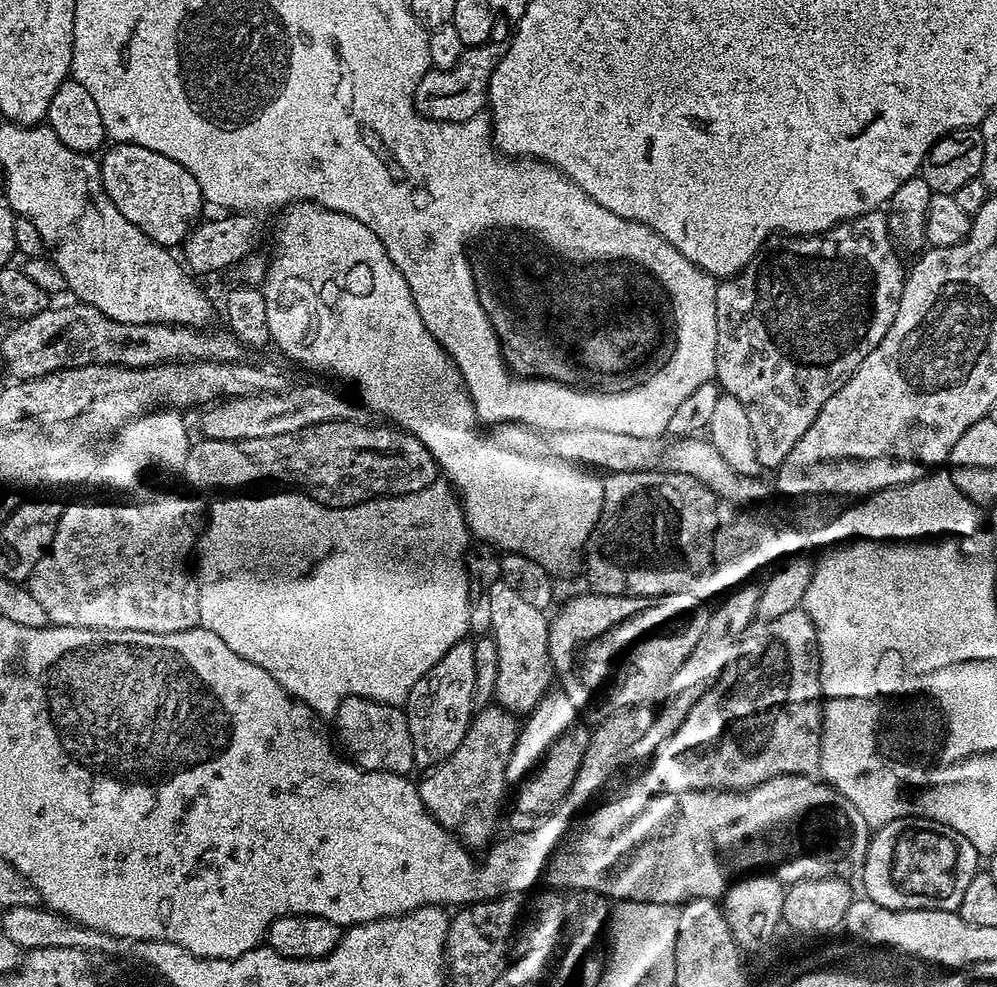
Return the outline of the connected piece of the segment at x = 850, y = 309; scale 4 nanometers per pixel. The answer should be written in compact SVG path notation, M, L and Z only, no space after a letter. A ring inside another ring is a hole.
M877 210L867 212L858 218L849 220L846 224L839 224L830 229L829 232L822 232L819 236L789 236L787 234L777 234L765 242L764 247L760 249L759 254L750 261L737 276L729 276L721 279L716 286L716 375L714 377L717 384L727 395L738 398L738 402L742 402L742 407L746 410L746 414L750 417L750 426L754 430L754 451L758 454L758 462L761 469L775 470L782 466L782 462L786 462L786 454L790 454L790 450L794 450L798 438L802 438L802 434L806 434L806 430L810 430L810 422L814 422L814 418L818 418L818 414L822 410L822 406L826 406L826 402L830 402L830 398L834 398L834 394L838 394L838 390L842 390L842 386L852 377L854 370L858 370L858 366L862 366L862 362L866 358L866 354L870 354L870 350L874 350L874 346L878 346L878 342L882 342L882 338L886 338L886 330L890 330L890 326L894 322L894 314L898 314L898 302L902 298L902 290L904 289L904 277L906 275L906 264L903 264L901 253L895 244L892 243L892 235L888 229L888 217L883 211Z

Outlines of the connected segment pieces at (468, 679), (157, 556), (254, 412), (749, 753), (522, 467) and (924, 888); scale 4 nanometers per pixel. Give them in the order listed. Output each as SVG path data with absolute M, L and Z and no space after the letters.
M468 638L459 640L457 644L450 646L450 650L446 650L446 654L442 654L442 658L438 658L438 662L434 662L434 666L430 666L430 670L426 670L426 674L422 674L422 678L418 678L418 682L414 682L414 686L408 695L406 715L417 769L427 770L434 764L440 764L447 756L454 754L454 750L458 750L462 738L466 738L468 723L474 715L473 688L474 643Z
M149 410L143 415L140 415L134 420L121 426L120 431L117 432L114 439L108 444L104 456L98 462L98 466L95 467L95 471L92 477L88 479L86 487L83 489L84 497L81 500L76 500L73 504L70 502L64 504L64 513L62 518L58 522L58 530L54 534L52 539L52 545L48 548L48 553L39 560L34 566L34 570L28 576L26 581L26 587L30 594L34 596L35 601L39 603L46 610L49 621L52 624L61 624L62 626L78 626L79 628L93 628L94 630L142 630L143 632L153 632L154 634L174 634L178 630L190 630L197 627L200 622L200 615L198 614L198 586L196 585L195 575L190 571L189 560L193 555L194 549L198 543L198 524L196 528L196 504L188 496L183 496L182 493L176 492L175 484L183 477L184 467L186 466L186 454L188 453L188 446L190 443L190 437L188 437L188 428L184 425L184 420L179 411L176 410Z
M308 384L300 388L296 393L280 395L278 393L266 393L258 396L238 396L224 398L213 403L207 409L208 413L200 420L200 428L205 437L210 440L245 440L246 438L266 438L274 434L290 434L290 430L298 430L306 426L314 426L318 422L338 422L339 420L363 421L366 416L365 409L359 403L350 404L342 400L336 393L330 392L320 384Z
M803 607L795 608L784 614L777 616L765 616L757 618L744 627L739 633L738 639L735 641L732 649L732 657L726 662L726 666L722 670L722 674L718 678L718 682L714 682L714 686L710 686L710 690L706 690L706 694L702 698L698 698L698 702L694 702L694 706L690 706L690 712L686 714L686 718L682 718L682 722L678 726L678 730L674 730L674 734L670 734L660 743L654 750L654 754L648 757L646 763L643 765L644 773L640 776L640 784L645 793L655 794L657 792L693 792L694 790L706 790L707 788L719 788L721 790L732 790L737 786L751 786L754 784L761 784L763 780L769 780L774 776L781 776L787 772L799 772L801 774L812 774L820 767L820 727L822 726L822 718L824 717L824 710L822 707L822 697L820 695L820 647L816 645L816 627L814 622L804 612Z
M310 200L289 204L276 218L276 229L272 232L272 261L268 264L268 273L264 276L264 284L262 283L266 304L266 326L270 326L270 341L274 348L276 344L277 350L286 359L293 360L294 363L301 364L302 367L309 368L312 372L325 372L328 376L337 376L338 379L353 384L357 394L360 395L359 403L369 413L377 412L378 415L385 416L388 419L385 421L391 422L399 431L415 436L416 440L436 459L436 467L442 473L443 479L452 485L463 507L464 521L468 524L468 531L475 539L477 536L484 543L481 545L491 546L493 549L501 548L504 554L525 556L536 562L538 566L544 567L549 574L568 572L575 564L577 567L581 563L588 535L592 533L602 514L603 479L595 471L578 464L571 464L555 456L549 450L547 443L536 437L539 435L529 425L519 422L503 422L489 427L488 433L479 432L476 429L476 424L478 425L476 408L472 404L468 387L464 384L464 378L458 370L458 366L452 361L448 351L440 345L440 341L434 339L430 330L426 330L426 322L422 322L422 314L418 314L414 294L410 290L410 286L406 284L406 278L402 278L402 270L398 270L398 266L394 266L394 262L390 262L390 254L386 254L386 246L382 246L378 234L374 234L374 230L370 230L370 226L358 222L358 218L350 218L341 212L331 212L329 208L323 208L321 204L314 204Z
M921 816L894 818L871 833L862 865L863 895L886 910L933 908L954 912L981 864L970 838L958 830Z

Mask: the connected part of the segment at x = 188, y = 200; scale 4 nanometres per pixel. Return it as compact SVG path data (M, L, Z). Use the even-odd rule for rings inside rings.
M113 143L111 147L105 156L99 157L100 180L110 202L114 202L120 213L155 244L183 245L197 223L196 215L202 205L200 187L198 182L194 182L194 174L166 158L166 154L158 154L146 146Z

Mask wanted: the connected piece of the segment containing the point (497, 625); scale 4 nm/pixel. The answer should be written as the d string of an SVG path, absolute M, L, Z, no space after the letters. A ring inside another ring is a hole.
M497 582L490 585L486 589L486 599L490 610L488 626L498 654L495 703L505 712L530 713L550 691L550 681L554 676L548 657L549 617L545 610L526 602L515 583Z

